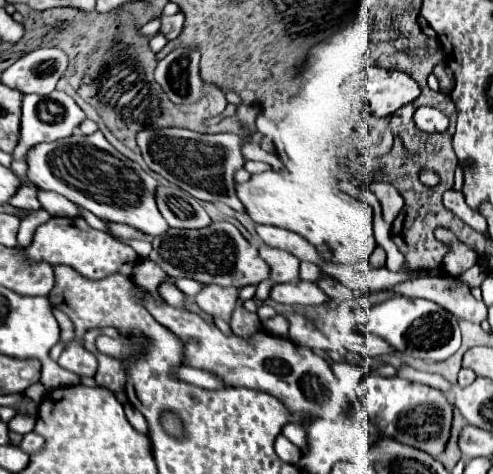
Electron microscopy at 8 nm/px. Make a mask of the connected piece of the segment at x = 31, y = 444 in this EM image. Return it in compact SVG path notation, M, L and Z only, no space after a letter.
M29 432L29 434L23 436L23 442L19 444L19 448L25 450L27 454L33 454L33 452L39 452L39 450L43 448L43 444L45 444L43 436L39 436L39 434L35 434L35 432Z

